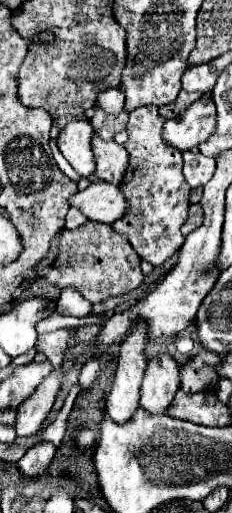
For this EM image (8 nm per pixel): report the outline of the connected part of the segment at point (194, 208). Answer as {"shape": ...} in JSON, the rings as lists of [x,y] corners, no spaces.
{"shape":[[[190,205],[190,211],[188,211],[188,219],[186,223],[182,225],[182,235],[186,237],[188,233],[192,233],[194,229],[198,229],[204,221],[204,211],[200,205]]]}

